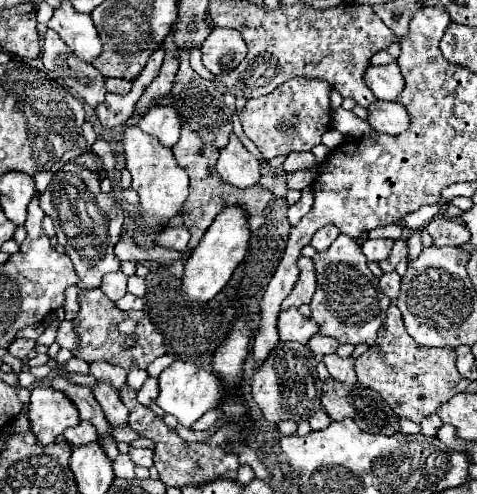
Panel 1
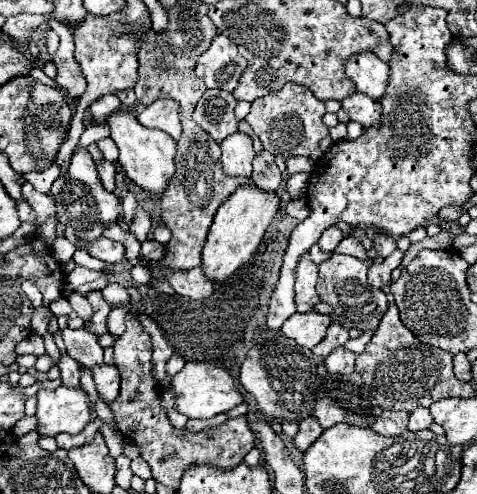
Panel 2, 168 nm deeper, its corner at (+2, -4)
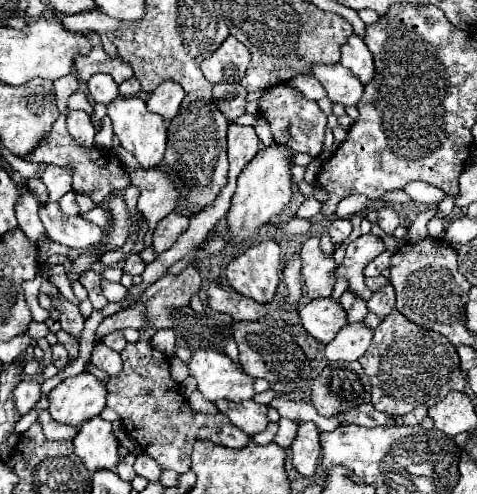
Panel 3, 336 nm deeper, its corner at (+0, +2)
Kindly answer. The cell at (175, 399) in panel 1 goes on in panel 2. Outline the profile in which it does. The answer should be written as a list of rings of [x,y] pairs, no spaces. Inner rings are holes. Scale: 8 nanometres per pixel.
[[[186,363],[184,369],[172,377],[170,387],[176,395],[178,413],[186,415],[188,419],[212,419],[214,415],[226,413],[238,403],[242,403],[242,395],[234,387],[232,377],[224,369],[208,363]]]

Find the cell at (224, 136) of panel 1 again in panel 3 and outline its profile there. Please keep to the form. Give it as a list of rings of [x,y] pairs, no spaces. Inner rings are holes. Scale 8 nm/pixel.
[[[240,83],[214,85],[214,103],[228,121],[234,121],[246,111],[246,95],[248,91]]]

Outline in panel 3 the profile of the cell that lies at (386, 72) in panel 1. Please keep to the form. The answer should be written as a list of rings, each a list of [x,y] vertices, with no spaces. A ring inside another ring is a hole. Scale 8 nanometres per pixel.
[[[358,35],[348,37],[348,41],[342,45],[340,63],[350,69],[364,85],[370,81],[370,77],[374,77],[374,61],[368,53],[366,43]]]

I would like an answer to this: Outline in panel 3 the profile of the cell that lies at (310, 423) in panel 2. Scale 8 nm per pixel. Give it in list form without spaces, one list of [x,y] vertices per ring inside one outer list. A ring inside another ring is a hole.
[[[302,423],[298,429],[298,437],[292,443],[292,465],[304,475],[312,477],[318,469],[320,459],[320,435],[314,423]]]

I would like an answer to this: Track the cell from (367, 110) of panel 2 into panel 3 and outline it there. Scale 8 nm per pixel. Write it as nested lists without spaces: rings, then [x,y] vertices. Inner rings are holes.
[[[340,63],[314,65],[312,77],[316,77],[322,83],[322,87],[326,89],[326,97],[332,103],[342,103],[348,107],[348,105],[356,105],[358,99],[362,97],[364,85],[354,77],[354,73],[350,73]]]

